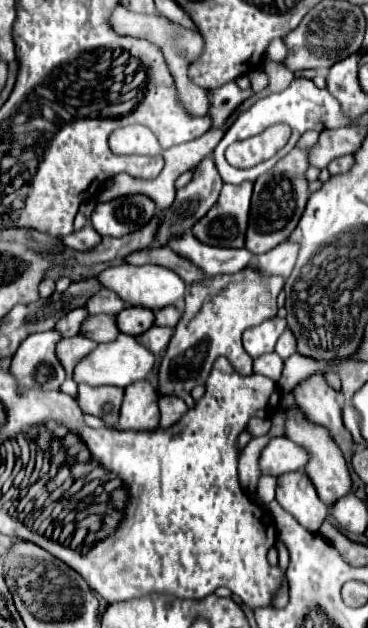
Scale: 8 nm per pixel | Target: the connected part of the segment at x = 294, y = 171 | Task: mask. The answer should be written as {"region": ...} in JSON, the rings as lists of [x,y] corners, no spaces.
{"region":[[[293,149],[269,173],[261,175],[255,181],[251,211],[249,211],[249,227],[247,227],[247,235],[245,235],[245,247],[253,255],[267,253],[271,247],[275,247],[277,243],[287,239],[293,233],[293,229],[297,227],[297,223],[303,215],[303,209],[305,209],[305,203],[309,199],[307,179],[305,179],[307,167],[309,167],[307,149],[305,151]]]}

